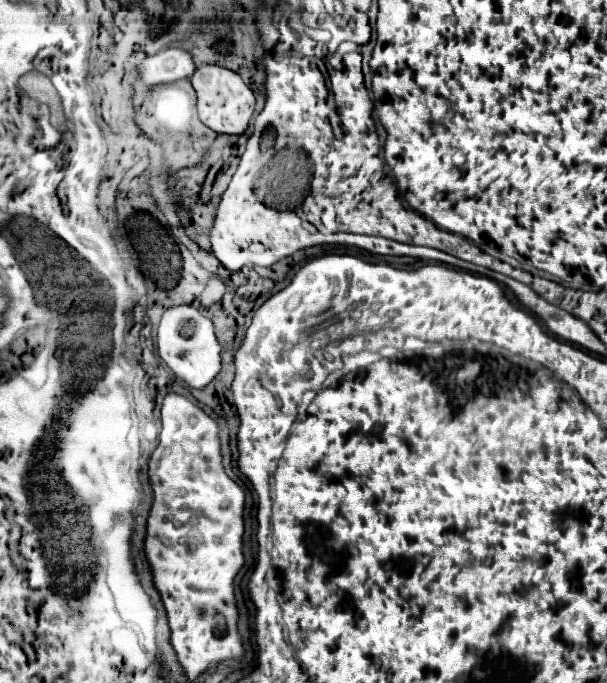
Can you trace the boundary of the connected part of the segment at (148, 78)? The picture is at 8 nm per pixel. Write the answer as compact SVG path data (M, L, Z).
M163 50L151 58L145 58L137 66L137 78L147 88L153 88L161 82L167 84L189 78L193 76L193 72L195 72L193 58L185 50Z

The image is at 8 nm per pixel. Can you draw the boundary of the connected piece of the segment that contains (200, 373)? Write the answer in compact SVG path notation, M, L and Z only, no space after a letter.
M173 306L167 308L161 316L157 328L157 352L163 362L173 370L173 374L187 382L191 388L205 388L221 370L221 346L215 338L213 324L197 308L191 306Z

